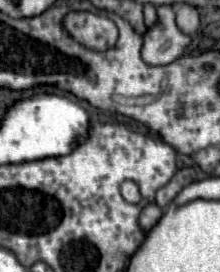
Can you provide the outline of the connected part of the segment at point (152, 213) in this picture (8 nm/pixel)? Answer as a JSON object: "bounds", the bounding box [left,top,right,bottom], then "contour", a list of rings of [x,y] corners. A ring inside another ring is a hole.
{"bounds":[139,204,163,232],"contour":[[[157,204],[145,206],[143,212],[141,212],[141,216],[139,216],[139,226],[141,226],[141,230],[143,230],[143,232],[149,232],[149,230],[161,220],[161,216],[163,216],[163,210],[157,208]]]}

